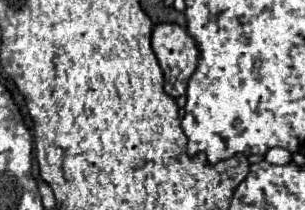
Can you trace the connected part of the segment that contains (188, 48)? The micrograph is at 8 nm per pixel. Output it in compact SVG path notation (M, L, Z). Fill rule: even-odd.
M158 24L152 32L152 50L166 76L166 94L174 98L186 94L188 78L196 70L200 56L194 38L178 24ZM170 72L176 76L170 78Z

